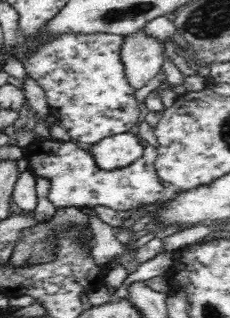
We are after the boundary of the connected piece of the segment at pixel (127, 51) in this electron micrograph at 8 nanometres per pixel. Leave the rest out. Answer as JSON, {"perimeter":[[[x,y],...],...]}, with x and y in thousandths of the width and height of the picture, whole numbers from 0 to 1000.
{"perimeter":[[[617,94],[535,113],[522,182],[565,270],[626,277],[722,195],[722,129]]]}

